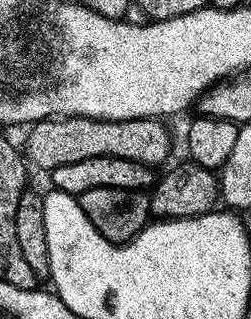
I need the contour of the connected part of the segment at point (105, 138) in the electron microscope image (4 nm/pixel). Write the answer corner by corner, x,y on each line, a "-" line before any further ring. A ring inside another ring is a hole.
43,118
33,123
26,134
24,154
43,172
61,168
64,164
76,164
80,160
92,160
92,156
120,156
120,160
136,160
151,168
158,165
170,154
170,130
165,121
157,118
136,120
104,120
103,118

